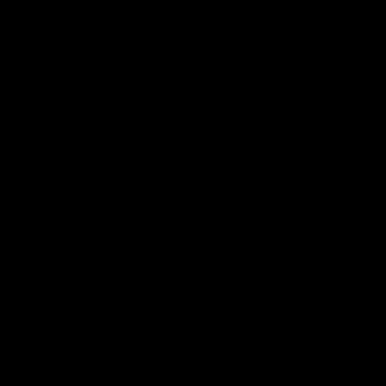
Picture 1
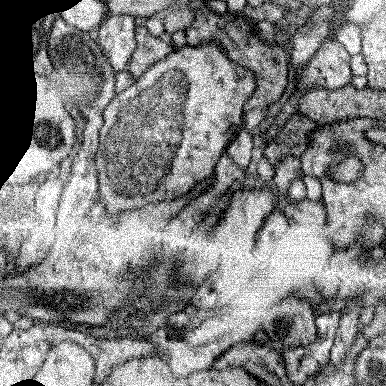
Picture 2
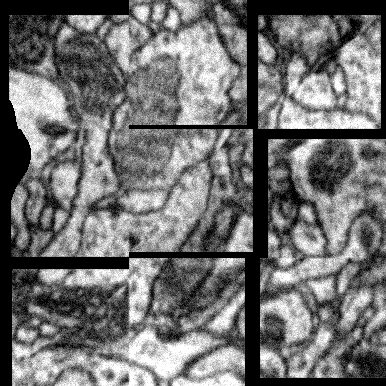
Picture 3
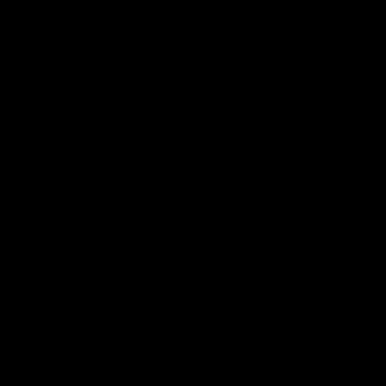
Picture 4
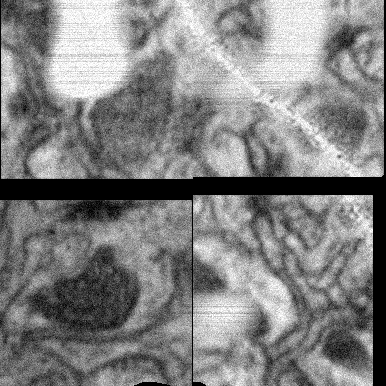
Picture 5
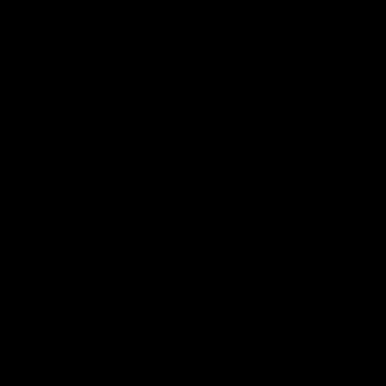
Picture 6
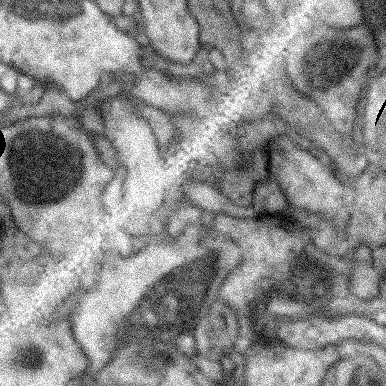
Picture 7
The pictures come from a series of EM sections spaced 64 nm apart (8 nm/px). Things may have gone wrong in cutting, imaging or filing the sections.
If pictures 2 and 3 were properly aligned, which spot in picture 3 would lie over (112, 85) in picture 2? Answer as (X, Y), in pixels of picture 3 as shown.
(122, 90)

